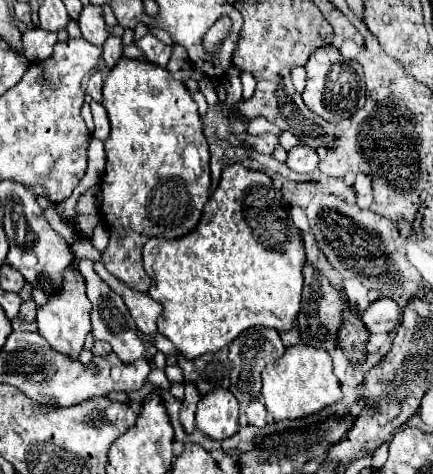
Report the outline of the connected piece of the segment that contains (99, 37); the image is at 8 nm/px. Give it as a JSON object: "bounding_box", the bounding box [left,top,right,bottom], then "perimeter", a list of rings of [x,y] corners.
{"bounding_box":[78,5,108,45],"perimeter":[[[86,5],[80,11],[80,19],[78,19],[82,37],[88,39],[94,45],[104,45],[104,41],[108,39],[106,33],[106,25],[104,25],[104,13],[100,5]]]}

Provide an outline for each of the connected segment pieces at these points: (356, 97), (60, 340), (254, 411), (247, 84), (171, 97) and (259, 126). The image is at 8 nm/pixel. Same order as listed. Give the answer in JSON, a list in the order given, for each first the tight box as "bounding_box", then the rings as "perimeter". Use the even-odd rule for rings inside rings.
[{"bounding_box":[302,45,366,123],"perimeter":[[[332,45],[320,47],[310,55],[306,63],[306,89],[302,93],[302,99],[310,111],[324,117],[326,121],[336,123],[344,117],[354,115],[364,105],[364,93],[366,93],[364,75],[362,67],[356,61],[344,59]]]},{"bounding_box":[36,269,90,359],"perimeter":[[[72,269],[66,271],[64,277],[64,291],[56,297],[48,297],[48,303],[38,309],[36,323],[38,323],[38,333],[62,355],[70,359],[78,359],[84,339],[90,333],[90,301],[86,297],[86,285],[80,273],[74,273]]]},{"bounding_box":[246,399,266,427],"perimeter":[[[252,399],[252,403],[248,403],[246,415],[248,415],[248,423],[250,425],[256,425],[256,427],[264,427],[266,425],[266,407],[262,405],[260,399]]]},{"bounding_box":[242,71,256,101],"perimeter":[[[242,71],[242,87],[244,87],[242,101],[248,101],[254,95],[254,87],[256,87],[256,81],[254,81],[254,77],[250,73],[244,73]]]},{"bounding_box":[100,57,210,291],"perimeter":[[[122,57],[106,75],[102,87],[102,105],[110,119],[110,137],[106,147],[106,171],[102,177],[102,207],[100,213],[110,229],[110,245],[102,253],[104,267],[126,283],[134,291],[148,291],[148,275],[142,265],[142,247],[150,237],[182,237],[190,233],[200,221],[202,209],[210,197],[210,153],[208,143],[202,133],[202,123],[198,115],[198,105],[194,103],[190,91],[182,81],[176,81],[168,69],[156,67],[142,59]],[[194,153],[196,159],[186,163],[186,155]]]},{"bounding_box":[243,117,280,135],"perimeter":[[[258,117],[255,119],[245,119],[243,123],[245,131],[250,135],[259,135],[262,133],[274,133],[278,135],[280,129],[276,125],[272,125],[266,118]]]}]

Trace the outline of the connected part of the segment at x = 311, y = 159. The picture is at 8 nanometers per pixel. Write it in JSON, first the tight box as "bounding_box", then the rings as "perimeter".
{"bounding_box":[286,145,318,173],"perimeter":[[[296,145],[294,149],[288,151],[286,165],[298,173],[310,173],[318,167],[318,155],[308,145]]]}

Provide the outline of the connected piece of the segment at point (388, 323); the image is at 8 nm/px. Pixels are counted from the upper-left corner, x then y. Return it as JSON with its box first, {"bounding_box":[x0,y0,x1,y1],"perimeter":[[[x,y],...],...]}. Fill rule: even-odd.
{"bounding_box":[362,297,400,333],"perimeter":[[[380,297],[364,311],[362,321],[364,321],[364,325],[368,327],[370,333],[394,331],[396,323],[400,321],[400,307],[394,299]]]}

